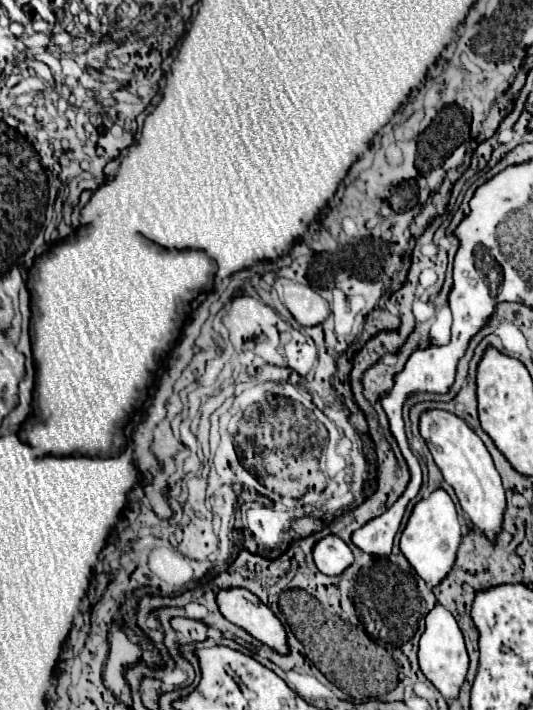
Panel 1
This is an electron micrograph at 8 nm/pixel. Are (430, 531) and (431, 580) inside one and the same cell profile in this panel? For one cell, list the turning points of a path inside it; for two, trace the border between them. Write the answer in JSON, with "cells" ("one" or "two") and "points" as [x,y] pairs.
{"cells":"one","points":[[431,556]]}

